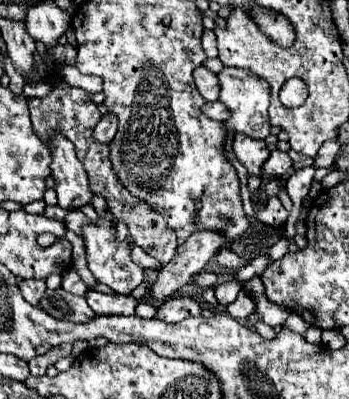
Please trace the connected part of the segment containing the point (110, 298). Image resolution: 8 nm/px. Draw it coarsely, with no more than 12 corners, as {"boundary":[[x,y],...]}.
{"boundary":[[87,293],[97,315],[133,315],[139,299],[131,295]]}

